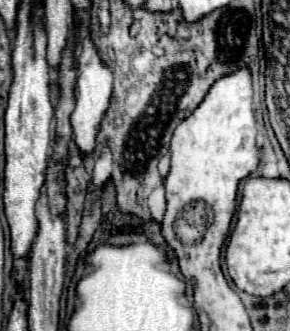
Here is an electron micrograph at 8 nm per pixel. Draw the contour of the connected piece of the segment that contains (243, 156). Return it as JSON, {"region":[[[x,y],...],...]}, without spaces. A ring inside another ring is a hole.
{"region":[[[241,67],[235,73],[229,73],[229,75],[223,75],[221,79],[217,79],[211,85],[211,89],[207,91],[205,99],[199,103],[199,107],[175,129],[173,139],[171,139],[171,171],[169,171],[167,179],[165,179],[167,211],[165,211],[165,217],[163,217],[161,227],[163,227],[163,237],[177,251],[177,257],[179,257],[179,261],[183,265],[183,271],[185,271],[187,257],[183,253],[181,241],[173,233],[173,221],[175,221],[177,213],[183,209],[183,205],[187,205],[191,201],[203,199],[207,205],[213,207],[213,223],[227,223],[227,233],[229,233],[229,223],[231,223],[233,213],[235,213],[237,185],[239,185],[241,179],[249,177],[259,167],[261,149],[257,147],[256,139],[258,129],[263,129],[263,126],[263,115],[253,115],[251,69],[249,67]]]}

